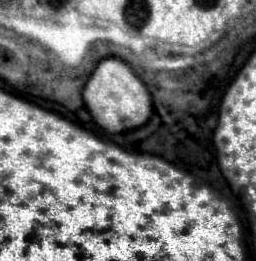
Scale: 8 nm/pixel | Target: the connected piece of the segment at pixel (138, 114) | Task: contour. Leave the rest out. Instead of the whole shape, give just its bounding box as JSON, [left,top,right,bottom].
[83,58,153,134]

